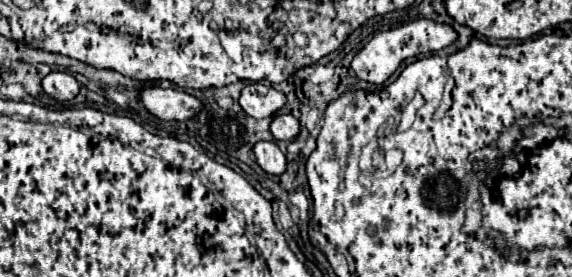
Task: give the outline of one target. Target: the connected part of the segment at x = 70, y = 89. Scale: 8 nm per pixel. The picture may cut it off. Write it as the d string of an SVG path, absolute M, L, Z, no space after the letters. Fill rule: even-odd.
M54 70L50 72L44 80L42 80L42 86L44 86L44 92L56 100L72 100L78 90L80 90L80 84L76 82L76 78L70 74L70 72L60 72L60 70Z

